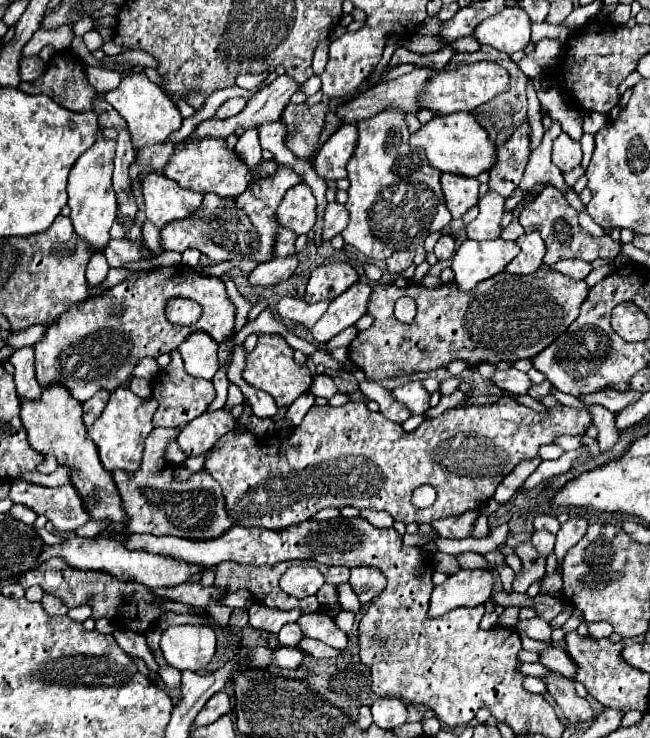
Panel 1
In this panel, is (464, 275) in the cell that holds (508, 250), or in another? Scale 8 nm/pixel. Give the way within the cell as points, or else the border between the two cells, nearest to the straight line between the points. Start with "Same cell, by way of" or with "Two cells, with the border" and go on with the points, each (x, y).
Same cell, by way of (475, 265)

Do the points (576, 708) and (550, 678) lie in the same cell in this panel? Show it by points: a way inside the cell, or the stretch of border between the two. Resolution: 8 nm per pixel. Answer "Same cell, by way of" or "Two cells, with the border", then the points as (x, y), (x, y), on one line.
Same cell, by way of (570, 695)

